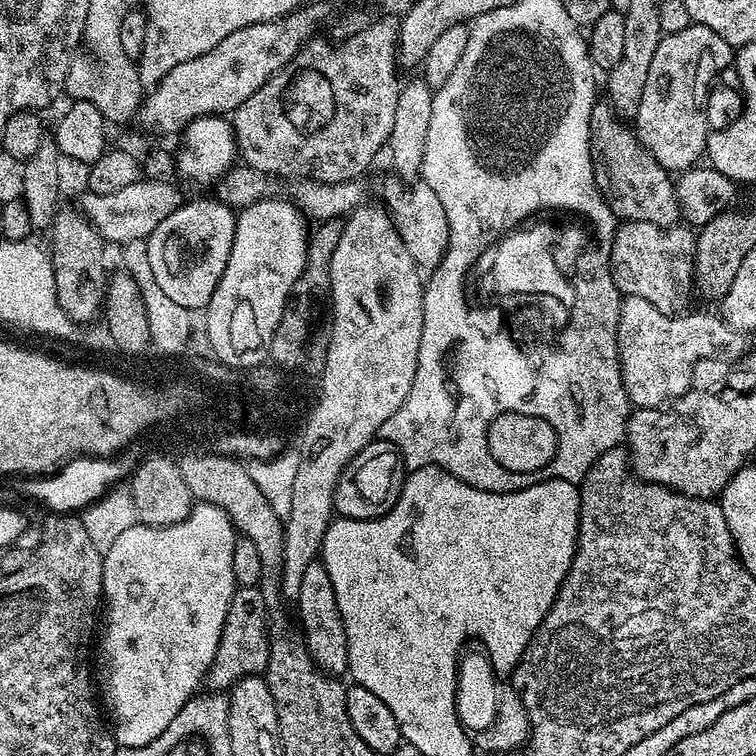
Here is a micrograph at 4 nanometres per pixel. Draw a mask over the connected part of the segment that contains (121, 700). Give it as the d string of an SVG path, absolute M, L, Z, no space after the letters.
M196 502L193 503L192 513L181 524L155 528L149 524L137 522L134 526L130 526L130 530L124 531L114 541L114 546L110 546L108 552L103 553L104 594L102 600L106 608L108 604L108 613L105 616L103 613L102 616L104 633L101 636L99 633L98 647L94 652L94 676L99 684L99 695L101 697L103 697L102 695L108 696L108 704L112 707L113 721L111 720L111 723L114 725L114 735L119 747L137 748L138 746L146 746L150 742L154 742L154 738L158 738L158 734L162 734L162 730L166 730L166 726L170 726L170 722L174 722L178 710L182 710L184 703L197 695L198 689L201 687L199 684L202 684L202 681L207 677L209 668L212 667L213 662L216 660L216 651L220 645L222 618L227 614L232 596L236 593L238 587L234 578L234 546L237 539L238 533L232 524L231 518L226 514L226 510L222 510L213 504Z

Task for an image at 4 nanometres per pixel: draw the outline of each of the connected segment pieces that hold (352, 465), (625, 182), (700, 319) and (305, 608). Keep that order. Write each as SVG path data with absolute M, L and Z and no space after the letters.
M377 438L347 464L338 478L335 511L350 520L372 520L384 516L395 506L405 479L406 469L400 451L390 441Z
M597 102L590 114L592 131L592 169L598 190L621 221L641 220L659 228L674 228L681 223L676 186L667 168L662 167L646 146L628 128L607 102Z
M623 297L616 341L620 373L628 399L636 408L658 408L675 400L677 396L685 396L693 387L688 380L688 372L698 357L720 352L735 354L749 340L745 333L734 330L719 315L712 313L711 316L708 312L684 315L669 315L646 302L646 298Z
M317 562L306 566L305 572L302 573L302 586L298 590L294 608L300 611L298 624L316 667L330 676L343 677L348 672L346 626L338 610L338 598L334 598L334 584L330 582L330 574L326 574L324 563Z

